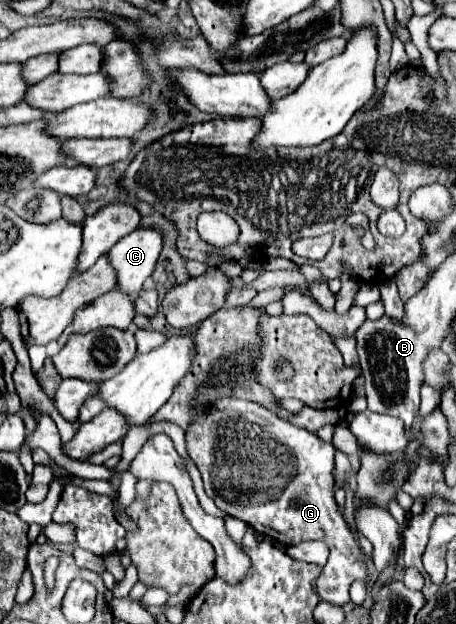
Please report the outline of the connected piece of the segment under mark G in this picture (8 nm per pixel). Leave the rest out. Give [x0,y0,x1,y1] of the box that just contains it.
[186,398,366,606]

